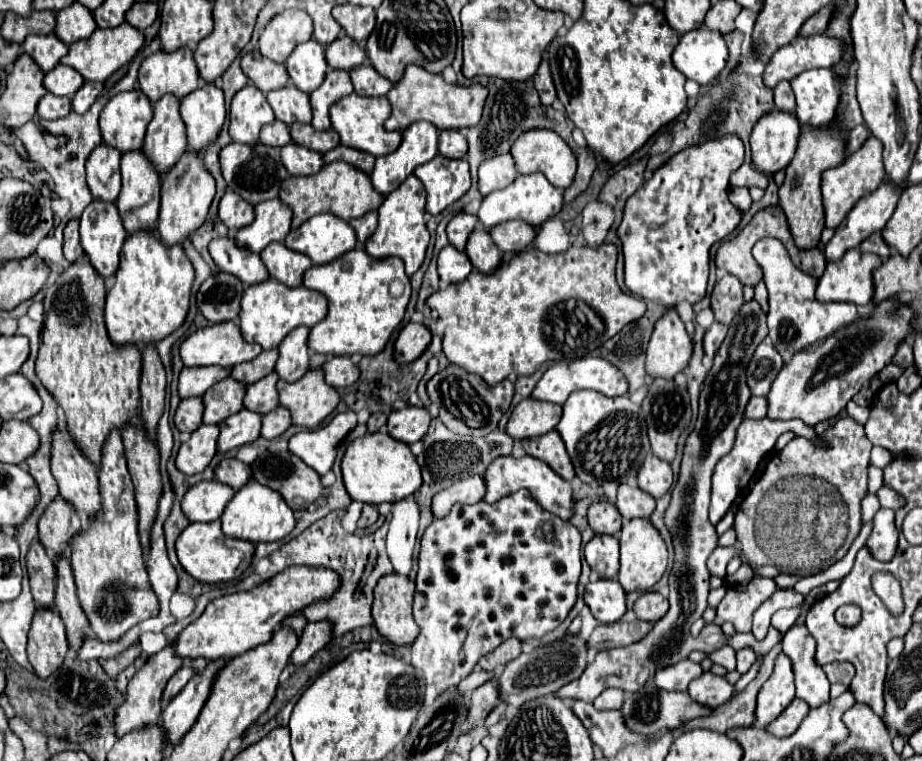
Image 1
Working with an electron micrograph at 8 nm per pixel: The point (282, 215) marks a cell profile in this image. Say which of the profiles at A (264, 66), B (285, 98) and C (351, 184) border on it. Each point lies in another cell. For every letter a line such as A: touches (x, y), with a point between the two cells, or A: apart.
A: apart
B: apart
C: touches (289, 208)

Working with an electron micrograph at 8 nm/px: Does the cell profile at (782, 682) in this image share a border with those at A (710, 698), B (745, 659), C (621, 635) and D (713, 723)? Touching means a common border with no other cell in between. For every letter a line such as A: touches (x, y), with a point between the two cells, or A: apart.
A: apart
B: apart
C: apart
D: touches (766, 680)

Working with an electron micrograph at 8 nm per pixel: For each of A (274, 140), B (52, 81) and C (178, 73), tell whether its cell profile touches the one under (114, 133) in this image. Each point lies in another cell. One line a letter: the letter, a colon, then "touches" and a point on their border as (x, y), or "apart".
A: apart
B: apart
C: touches (145, 95)

